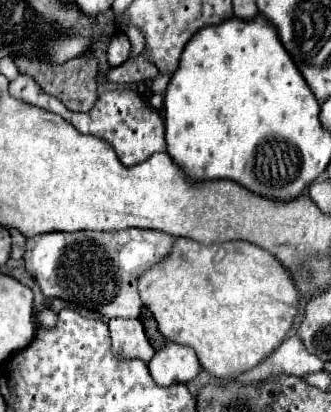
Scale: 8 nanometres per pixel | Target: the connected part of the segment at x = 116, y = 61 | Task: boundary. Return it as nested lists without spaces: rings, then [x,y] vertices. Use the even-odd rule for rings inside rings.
[[[116,35],[108,45],[108,63],[112,67],[124,63],[130,55],[130,41],[126,35]]]

